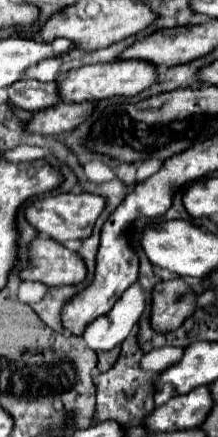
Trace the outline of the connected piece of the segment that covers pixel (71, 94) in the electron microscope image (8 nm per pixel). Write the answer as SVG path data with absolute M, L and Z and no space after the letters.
M116 59L112 63L96 63L96 65L84 65L78 71L70 71L70 75L60 83L60 95L62 101L80 103L80 101L100 101L108 97L134 97L142 91L146 91L150 85L158 81L158 67L150 61L142 59Z

